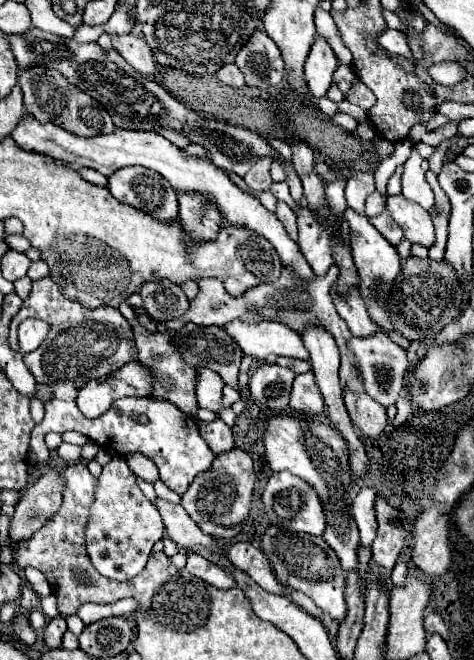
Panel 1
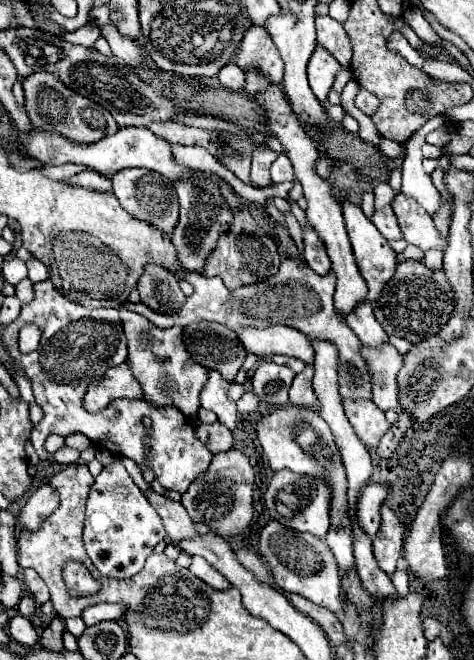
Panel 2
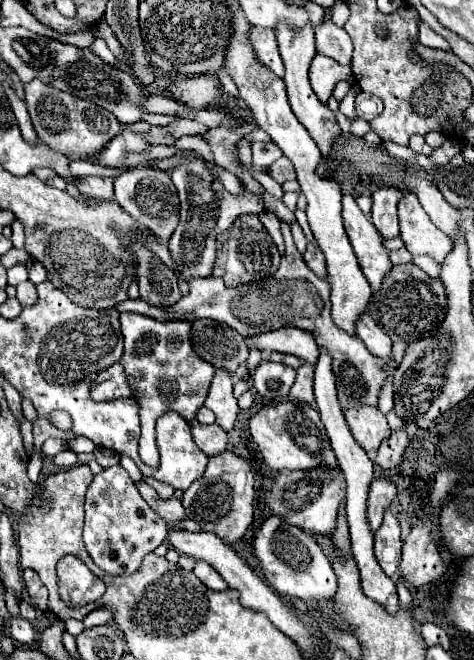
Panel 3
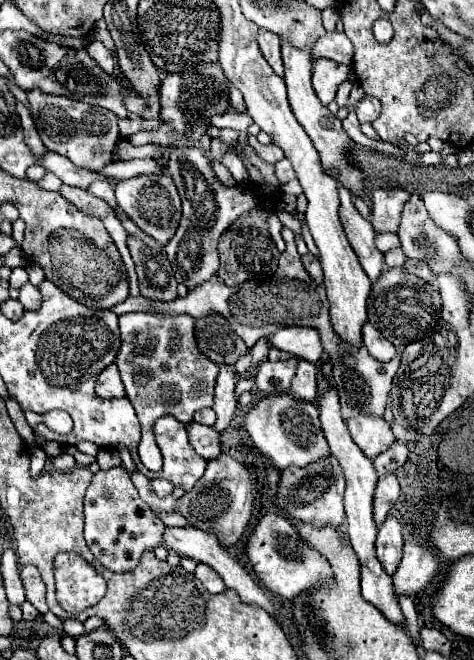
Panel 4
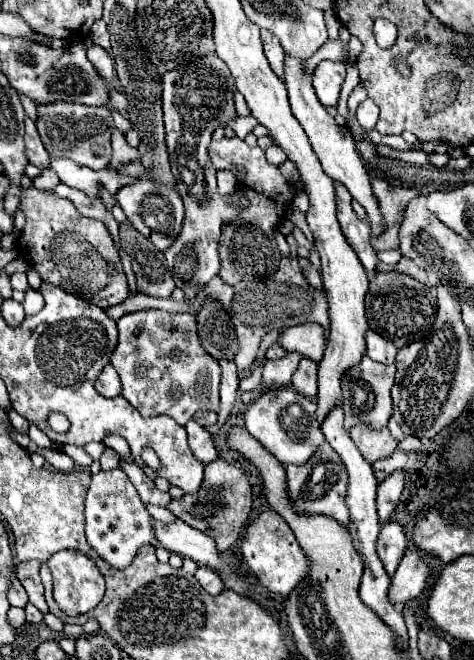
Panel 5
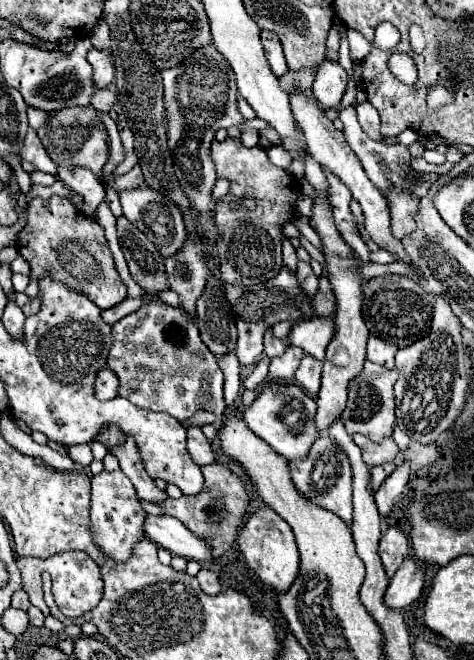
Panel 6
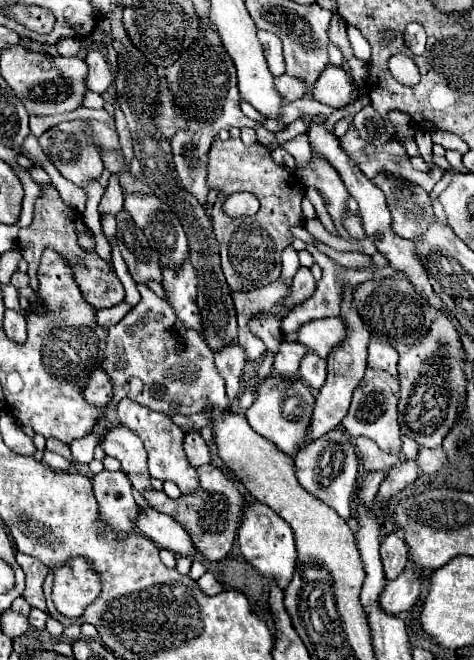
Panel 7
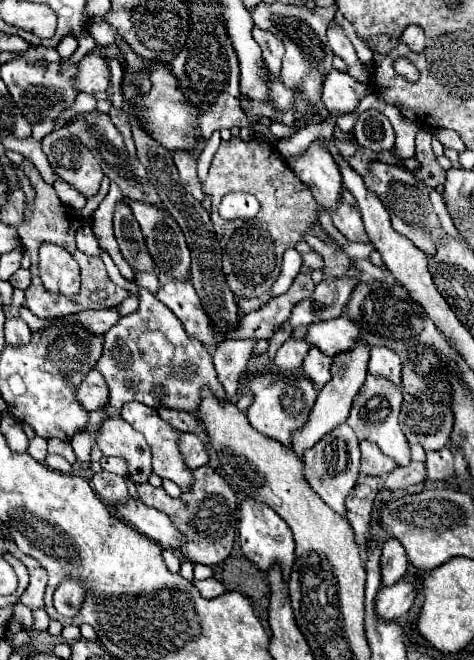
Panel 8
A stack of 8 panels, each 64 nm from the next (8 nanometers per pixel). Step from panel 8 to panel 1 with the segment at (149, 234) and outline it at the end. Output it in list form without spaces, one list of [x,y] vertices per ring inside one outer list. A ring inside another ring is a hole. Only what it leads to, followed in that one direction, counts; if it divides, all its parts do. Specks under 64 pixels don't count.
[[[140,166],[120,168],[108,180],[108,190],[116,200],[136,210],[146,208],[146,214],[160,222],[174,222],[178,218],[176,190],[154,170]]]

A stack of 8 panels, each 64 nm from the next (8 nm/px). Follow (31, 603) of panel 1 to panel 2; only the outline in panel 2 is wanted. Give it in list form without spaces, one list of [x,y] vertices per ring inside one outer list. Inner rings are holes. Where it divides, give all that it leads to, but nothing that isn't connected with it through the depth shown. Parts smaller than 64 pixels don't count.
[[[24,596],[18,604],[18,612],[22,612],[26,618],[32,618],[36,614],[36,602],[32,596]]]

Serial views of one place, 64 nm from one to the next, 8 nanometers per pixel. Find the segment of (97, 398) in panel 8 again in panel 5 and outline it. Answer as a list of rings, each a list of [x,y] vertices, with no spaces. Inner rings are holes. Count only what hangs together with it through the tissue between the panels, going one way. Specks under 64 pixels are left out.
[[[110,364],[104,366],[104,370],[96,380],[96,392],[104,398],[114,398],[114,396],[120,396],[120,390],[122,390],[122,384],[116,370]]]

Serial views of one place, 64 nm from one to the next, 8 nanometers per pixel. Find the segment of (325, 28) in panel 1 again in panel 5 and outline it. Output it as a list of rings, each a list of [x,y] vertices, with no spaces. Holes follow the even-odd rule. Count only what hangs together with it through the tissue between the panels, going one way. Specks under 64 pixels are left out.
[[[328,40],[304,66],[304,70],[308,72],[308,76],[312,76],[314,68],[322,62],[322,60],[340,60],[342,62],[342,42],[340,40]]]

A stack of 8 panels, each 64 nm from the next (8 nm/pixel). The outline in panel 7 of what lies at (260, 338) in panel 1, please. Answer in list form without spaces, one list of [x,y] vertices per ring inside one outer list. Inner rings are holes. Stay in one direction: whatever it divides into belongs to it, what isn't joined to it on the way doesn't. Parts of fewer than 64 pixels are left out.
[[[322,318],[304,324],[298,330],[298,342],[308,350],[316,350],[322,358],[328,358],[330,350],[342,344],[346,338],[346,324],[342,318]]]

